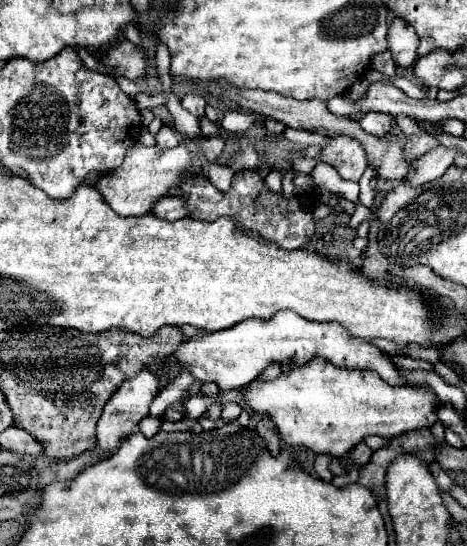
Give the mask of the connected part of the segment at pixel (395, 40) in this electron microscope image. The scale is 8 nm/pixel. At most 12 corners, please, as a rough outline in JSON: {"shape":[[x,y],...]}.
{"shape":[[393,19],[389,51],[399,67],[417,59],[419,37],[405,19]]}

